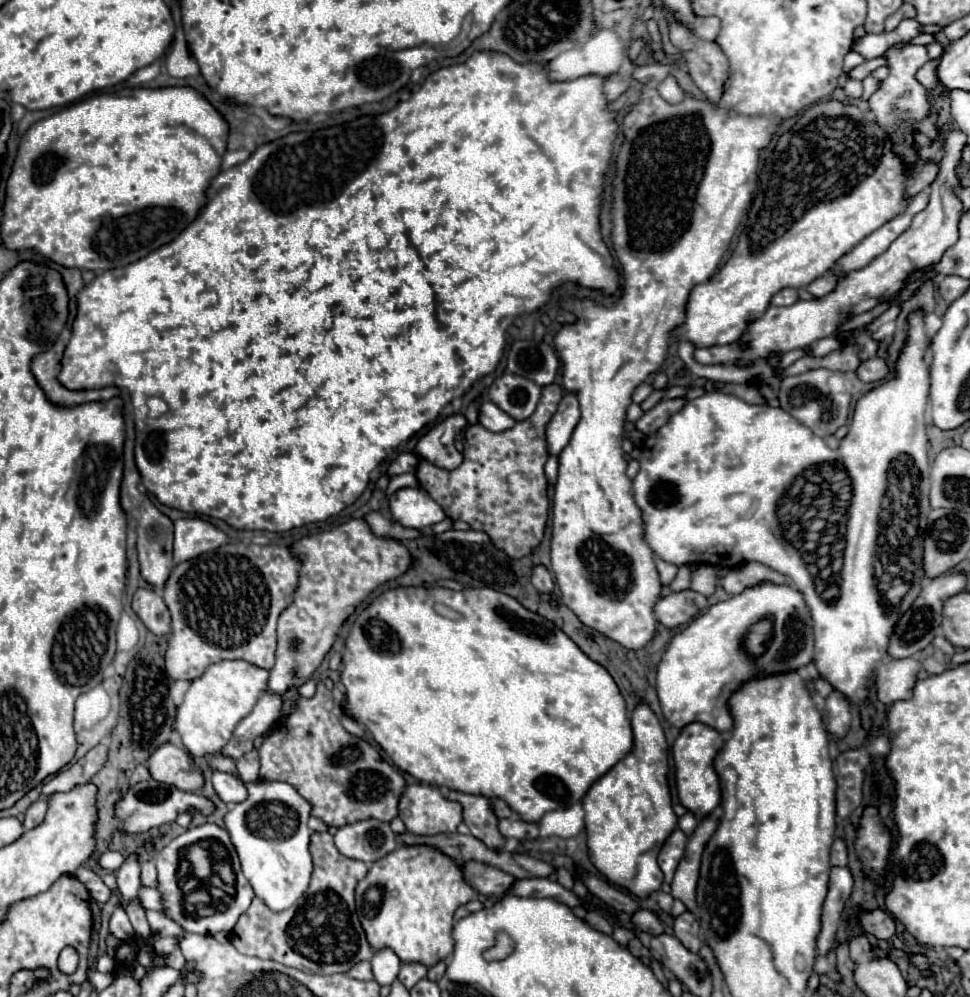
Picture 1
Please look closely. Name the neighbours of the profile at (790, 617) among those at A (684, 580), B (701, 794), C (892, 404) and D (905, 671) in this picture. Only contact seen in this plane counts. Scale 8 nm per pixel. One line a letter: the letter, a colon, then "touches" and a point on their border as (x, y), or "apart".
A: apart
B: touches (705, 724)
C: touches (810, 615)
D: apart

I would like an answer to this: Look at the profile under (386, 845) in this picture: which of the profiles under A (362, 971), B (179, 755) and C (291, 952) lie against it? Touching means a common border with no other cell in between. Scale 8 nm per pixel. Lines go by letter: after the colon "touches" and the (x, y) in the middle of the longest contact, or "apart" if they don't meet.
A: apart
B: apart
C: touches (345, 855)

